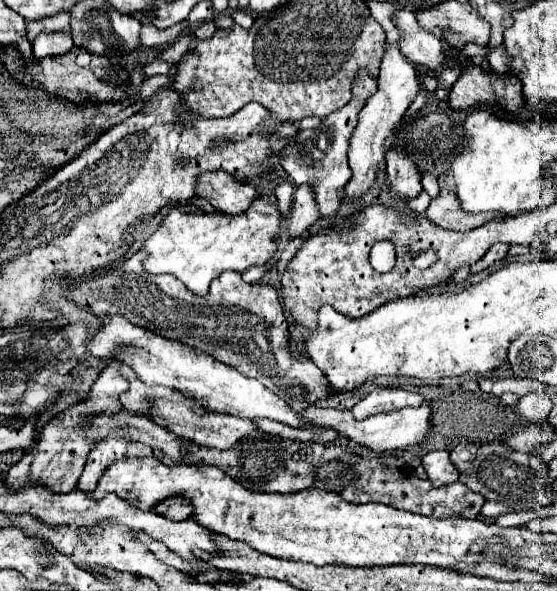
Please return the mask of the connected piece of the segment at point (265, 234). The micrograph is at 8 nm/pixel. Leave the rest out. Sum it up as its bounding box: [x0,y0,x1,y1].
[142,196,280,296]

